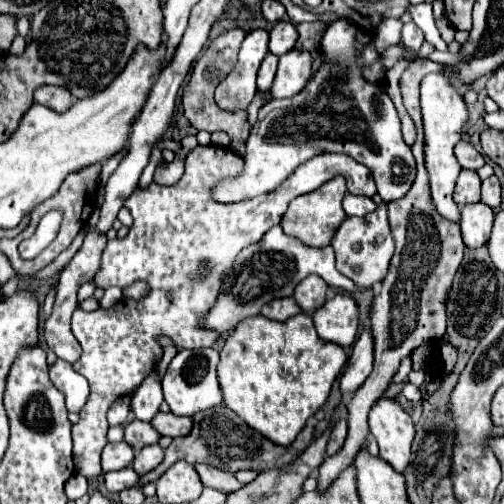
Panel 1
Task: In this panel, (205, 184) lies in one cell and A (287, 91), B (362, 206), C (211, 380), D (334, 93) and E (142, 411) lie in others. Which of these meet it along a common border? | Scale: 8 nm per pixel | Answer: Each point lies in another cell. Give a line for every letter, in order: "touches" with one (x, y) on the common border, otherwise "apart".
A: apart
B: touches (359, 194)
C: touches (194, 348)
D: touches (290, 175)
E: touches (145, 378)

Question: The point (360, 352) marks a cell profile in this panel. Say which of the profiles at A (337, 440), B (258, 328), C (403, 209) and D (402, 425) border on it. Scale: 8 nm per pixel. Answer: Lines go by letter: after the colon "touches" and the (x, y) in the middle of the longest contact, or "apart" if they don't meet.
A: apart
B: touches (345, 364)
C: touches (372, 365)
D: apart

